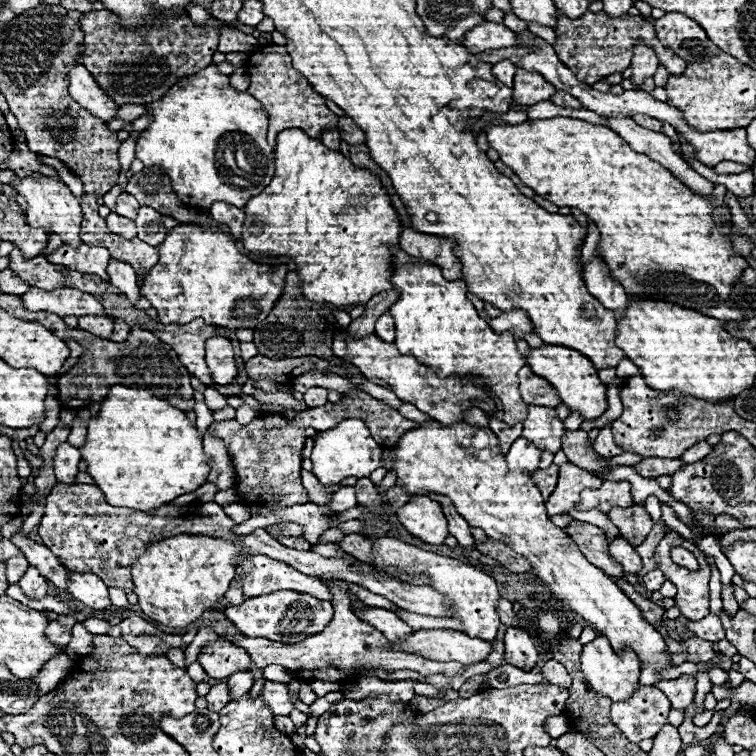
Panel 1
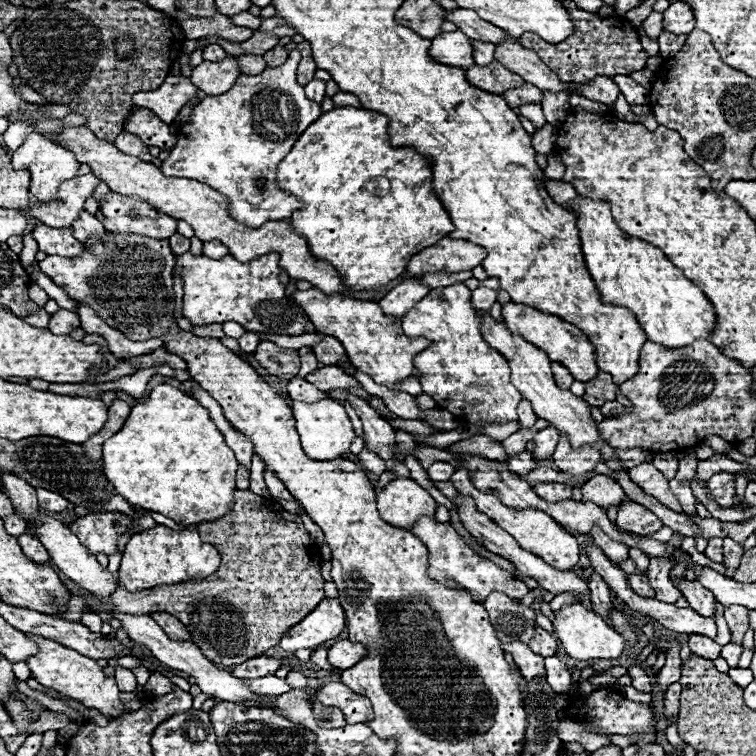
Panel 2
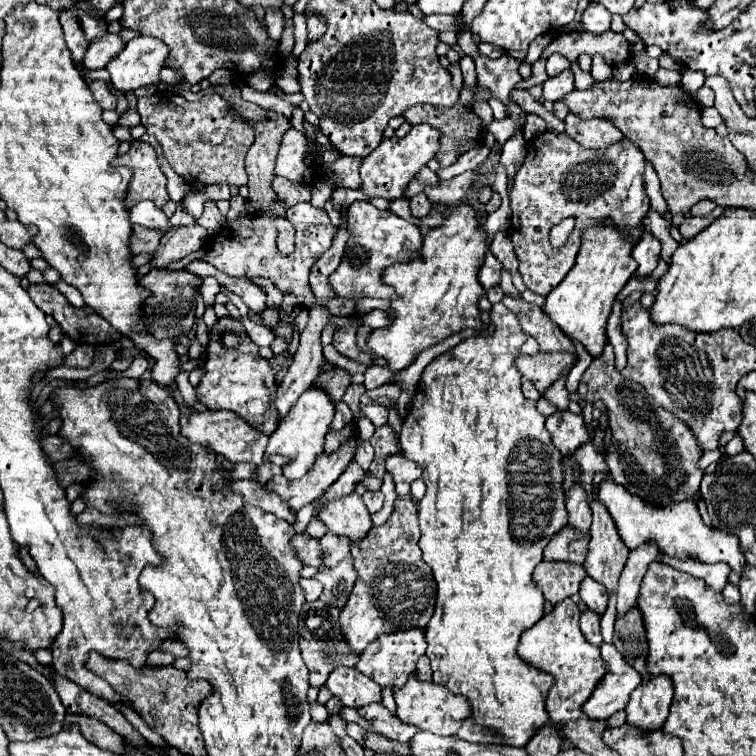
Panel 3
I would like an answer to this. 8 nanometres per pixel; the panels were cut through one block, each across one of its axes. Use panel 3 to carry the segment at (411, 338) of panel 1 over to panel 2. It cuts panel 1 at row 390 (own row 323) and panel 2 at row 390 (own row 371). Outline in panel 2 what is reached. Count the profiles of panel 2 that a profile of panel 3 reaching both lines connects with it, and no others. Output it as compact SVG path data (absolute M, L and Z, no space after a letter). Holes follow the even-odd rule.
M464 282L460 284L452 284L452 286L444 286L444 288L436 288L430 290L404 318L402 318L402 328L406 336L424 336L432 340L432 346L426 348L418 359L414 359L414 365L418 372L424 376L420 378L424 394L432 396L438 406L446 408L448 412L452 412L454 416L466 420L466 422L490 422L490 424L508 424L508 422L518 422L518 414L516 408L522 400L520 392L510 384L510 366L508 360L496 352L494 348L488 346L488 342L484 340L480 328L482 328L482 316L478 314L478 310L472 306L470 302L470 290L466 288Z

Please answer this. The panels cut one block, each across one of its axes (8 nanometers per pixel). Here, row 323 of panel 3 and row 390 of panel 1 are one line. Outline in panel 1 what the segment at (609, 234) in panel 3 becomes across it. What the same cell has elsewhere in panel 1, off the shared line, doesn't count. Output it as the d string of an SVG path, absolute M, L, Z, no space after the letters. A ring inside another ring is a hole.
M546 344L542 348L532 348L528 352L526 364L532 368L532 372L536 376L550 382L552 388L556 390L560 402L570 412L578 412L584 422L594 422L606 412L606 408L608 408L606 384L600 382L598 370L592 366L592 362L584 354L570 350L570 348L564 348L564 346L548 346Z

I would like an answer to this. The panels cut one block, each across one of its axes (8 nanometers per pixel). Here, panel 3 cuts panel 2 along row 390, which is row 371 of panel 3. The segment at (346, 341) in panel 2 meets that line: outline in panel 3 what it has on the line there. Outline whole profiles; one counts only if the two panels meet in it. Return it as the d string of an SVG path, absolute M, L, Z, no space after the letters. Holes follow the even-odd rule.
M468 204L454 206L450 210L450 214L446 216L446 220L438 228L432 228L426 234L420 254L422 254L422 258L416 258L408 264L392 264L390 268L384 270L384 284L392 286L398 294L398 298L392 300L392 310L388 312L392 324L390 324L390 328L374 330L368 338L368 348L372 350L372 354L382 356L388 362L390 370L394 370L394 372L412 364L412 360L424 348L430 348L430 346L442 342L444 338L460 332L462 328L482 326L478 302L486 294L486 290L478 282L478 270L488 254L488 236L476 220L476 210Z

